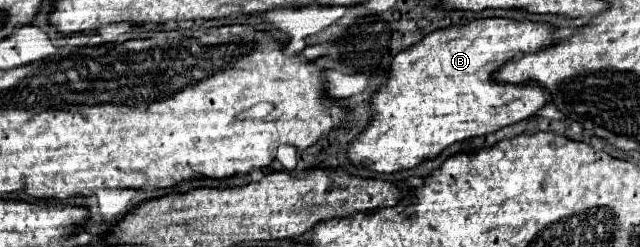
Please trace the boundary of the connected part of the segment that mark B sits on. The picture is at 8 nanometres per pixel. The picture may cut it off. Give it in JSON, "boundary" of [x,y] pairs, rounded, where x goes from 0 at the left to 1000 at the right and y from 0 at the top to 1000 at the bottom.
{"boundary":[[[748,73],[723,105],[702,105],[673,130],[658,170],[623,211],[614,235],[608,324],[586,372],[580,405],[586,445],[583,486],[577,518],[552,567],[545,599],[545,648],[552,664],[567,664],[586,696],[620,696],[645,680],[664,640],[680,640],[689,607],[711,575],[777,534],[795,502],[836,470],[858,405],[855,364],[842,348],[842,332],[830,324],[823,340],[808,348],[777,332],[770,308],[780,275],[786,275],[808,227],[848,202],[867,170],[867,113],[861,97],[798,73]]]}

